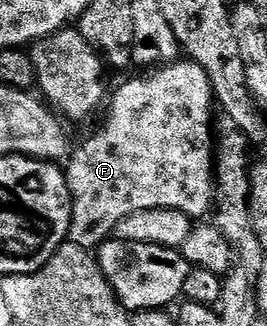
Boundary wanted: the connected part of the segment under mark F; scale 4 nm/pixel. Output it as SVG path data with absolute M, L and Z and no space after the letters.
M177 59L167 65L153 68L145 77L132 77L116 94L111 94L107 102L108 118L104 126L93 135L89 141L84 141L80 146L75 146L74 152L66 161L66 176L68 190L72 192L72 222L68 232L68 241L73 245L92 251L104 244L116 232L116 225L126 219L126 215L134 215L134 211L150 211L151 209L173 209L182 211L193 219L204 219L209 216L213 208L213 182L214 182L214 96L211 81L206 71L198 62L189 59Z

